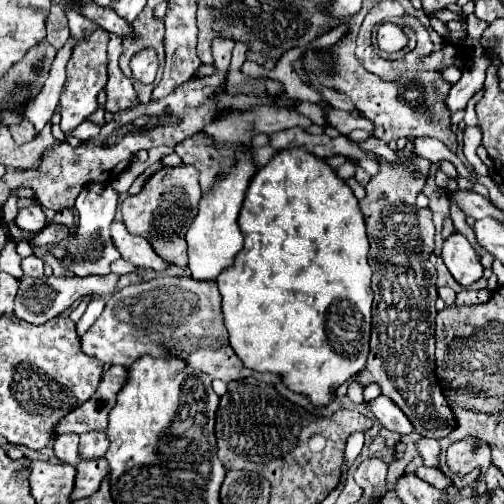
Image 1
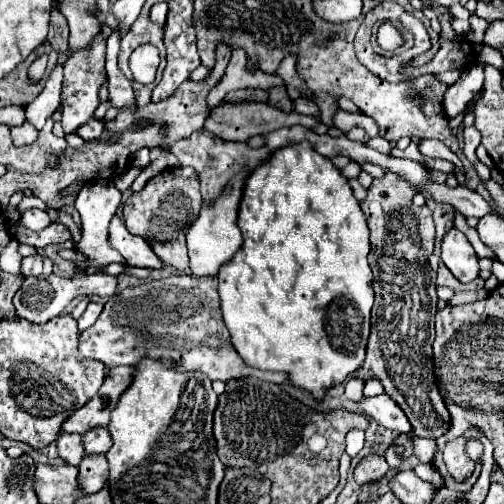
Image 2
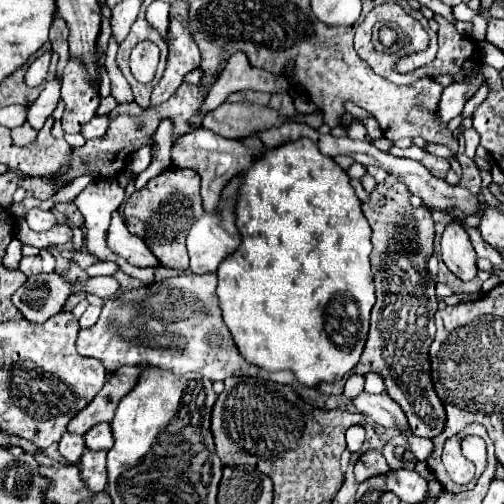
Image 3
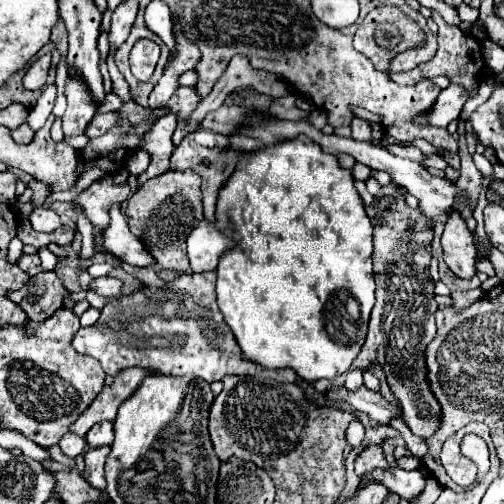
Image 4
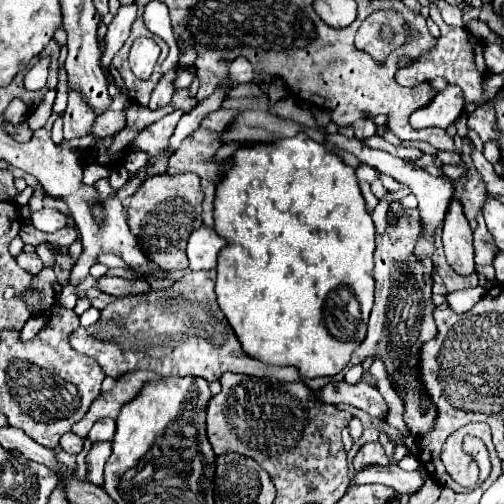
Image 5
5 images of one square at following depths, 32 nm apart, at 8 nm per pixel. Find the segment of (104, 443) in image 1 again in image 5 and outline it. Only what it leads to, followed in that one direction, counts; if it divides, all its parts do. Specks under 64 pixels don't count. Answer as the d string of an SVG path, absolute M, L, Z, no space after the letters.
M104 418L100 422L96 422L92 426L92 430L88 432L88 440L92 444L98 444L98 442L110 442L112 436L114 436L114 430L116 430L116 422L112 418Z

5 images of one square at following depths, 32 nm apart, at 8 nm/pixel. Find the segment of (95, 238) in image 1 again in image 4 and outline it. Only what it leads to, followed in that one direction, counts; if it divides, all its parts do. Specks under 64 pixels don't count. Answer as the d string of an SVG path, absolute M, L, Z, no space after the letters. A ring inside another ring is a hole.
M100 178L98 182L90 184L80 196L78 204L82 206L84 214L88 216L90 224L94 226L96 232L96 248L100 248L100 232L108 228L108 212L114 204L124 202L130 196L130 186L128 184L112 184L112 178ZM118 192L118 196L116 196Z

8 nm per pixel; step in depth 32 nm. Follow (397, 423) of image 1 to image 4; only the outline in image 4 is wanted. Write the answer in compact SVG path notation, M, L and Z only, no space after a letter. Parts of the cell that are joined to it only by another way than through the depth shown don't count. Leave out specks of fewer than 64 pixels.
M362 386L358 392L348 392L346 388L340 390L332 390L328 394L328 398L342 398L346 402L350 402L350 406L354 406L358 412L366 414L368 418L376 420L378 424L390 426L392 418L402 418L402 412L396 404L388 402L380 392L372 392L366 386Z

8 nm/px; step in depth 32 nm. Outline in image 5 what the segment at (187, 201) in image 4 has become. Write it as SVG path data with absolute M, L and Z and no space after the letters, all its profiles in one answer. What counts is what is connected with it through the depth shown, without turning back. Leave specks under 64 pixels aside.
M192 172L176 176L152 176L128 202L128 226L138 238L144 254L160 270L188 270L186 240L192 230L202 226L202 190L200 178Z

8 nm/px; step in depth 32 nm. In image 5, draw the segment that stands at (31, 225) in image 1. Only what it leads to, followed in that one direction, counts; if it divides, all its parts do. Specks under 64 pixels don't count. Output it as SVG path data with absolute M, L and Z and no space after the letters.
M42 208L38 212L34 212L30 216L30 222L36 230L42 230L42 232L56 232L60 228L66 226L66 216L58 210L52 210L52 208Z

